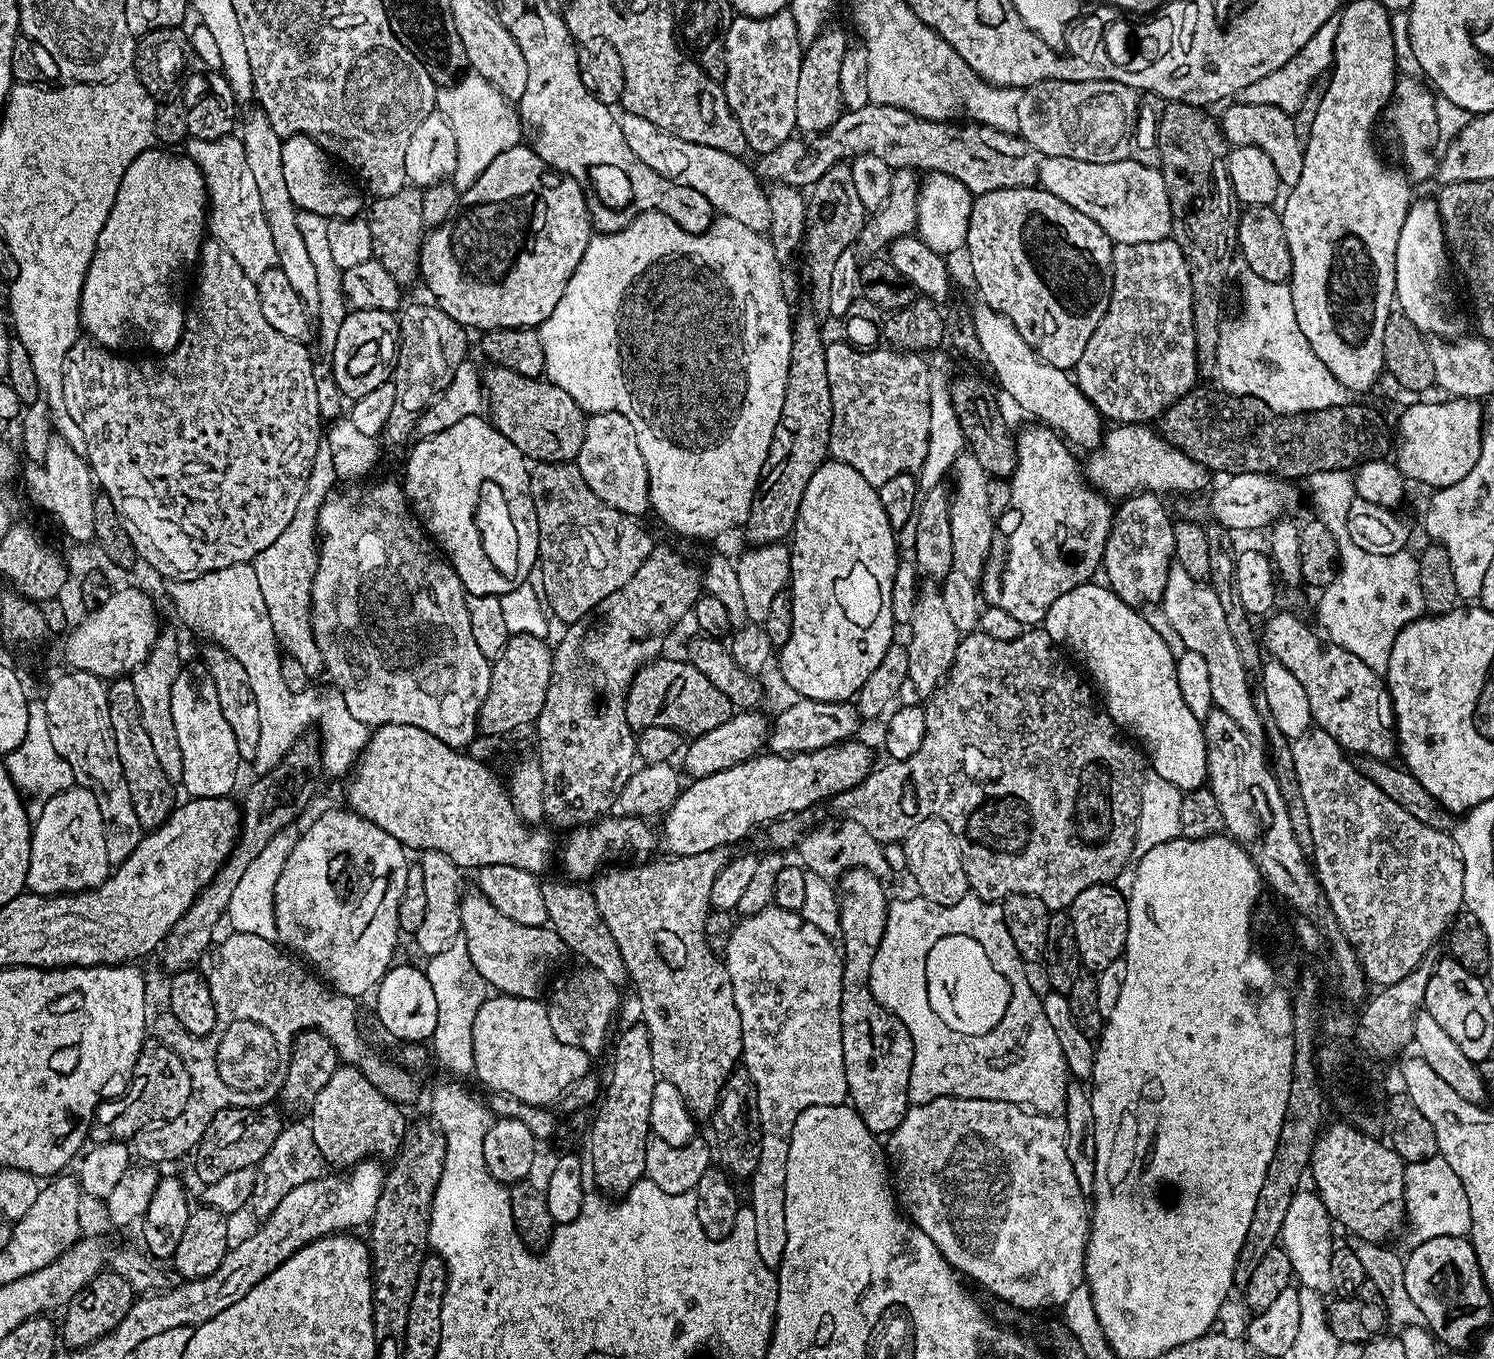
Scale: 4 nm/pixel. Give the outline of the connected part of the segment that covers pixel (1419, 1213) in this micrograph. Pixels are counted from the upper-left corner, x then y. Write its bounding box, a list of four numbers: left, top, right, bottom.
[1404,1154,1472,1246]

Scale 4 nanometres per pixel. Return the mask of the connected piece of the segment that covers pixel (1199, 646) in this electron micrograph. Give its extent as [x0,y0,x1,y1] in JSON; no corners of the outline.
[1163,566,1262,733]

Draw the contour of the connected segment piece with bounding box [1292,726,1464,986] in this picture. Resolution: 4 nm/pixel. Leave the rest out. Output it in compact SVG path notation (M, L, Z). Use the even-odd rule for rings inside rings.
M1313 726L1295 737L1292 753L1302 802L1306 802L1306 814L1310 818L1310 856L1324 897L1328 899L1328 908L1345 938L1359 949L1358 959L1367 979L1377 980L1380 986L1390 984L1433 951L1432 943L1447 933L1461 911L1464 863L1456 841L1447 831L1431 829L1412 818L1394 798L1386 798L1370 778L1360 773L1355 763L1348 761L1349 753L1326 730ZM1399 960L1405 969L1396 965Z

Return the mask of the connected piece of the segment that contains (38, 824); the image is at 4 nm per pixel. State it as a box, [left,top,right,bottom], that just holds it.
[27,786,109,896]

